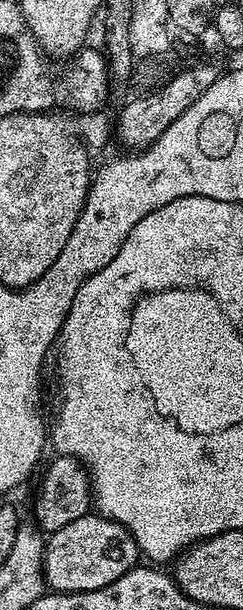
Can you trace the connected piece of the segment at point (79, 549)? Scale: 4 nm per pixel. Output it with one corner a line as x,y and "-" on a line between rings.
91,512
80,516
80,520
72,520
72,524
64,524
64,528
49,535
42,571
46,574
46,584
51,591
83,594
120,580
124,572
133,570
139,562
140,551
129,530
111,518

